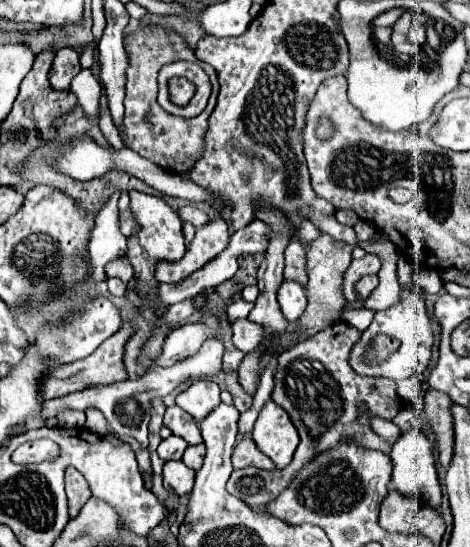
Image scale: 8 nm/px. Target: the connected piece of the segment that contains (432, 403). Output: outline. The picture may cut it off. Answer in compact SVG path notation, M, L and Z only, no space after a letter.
M429 389L425 393L425 417L437 433L439 463L449 467L453 457L453 417L451 417L451 397L443 391Z

